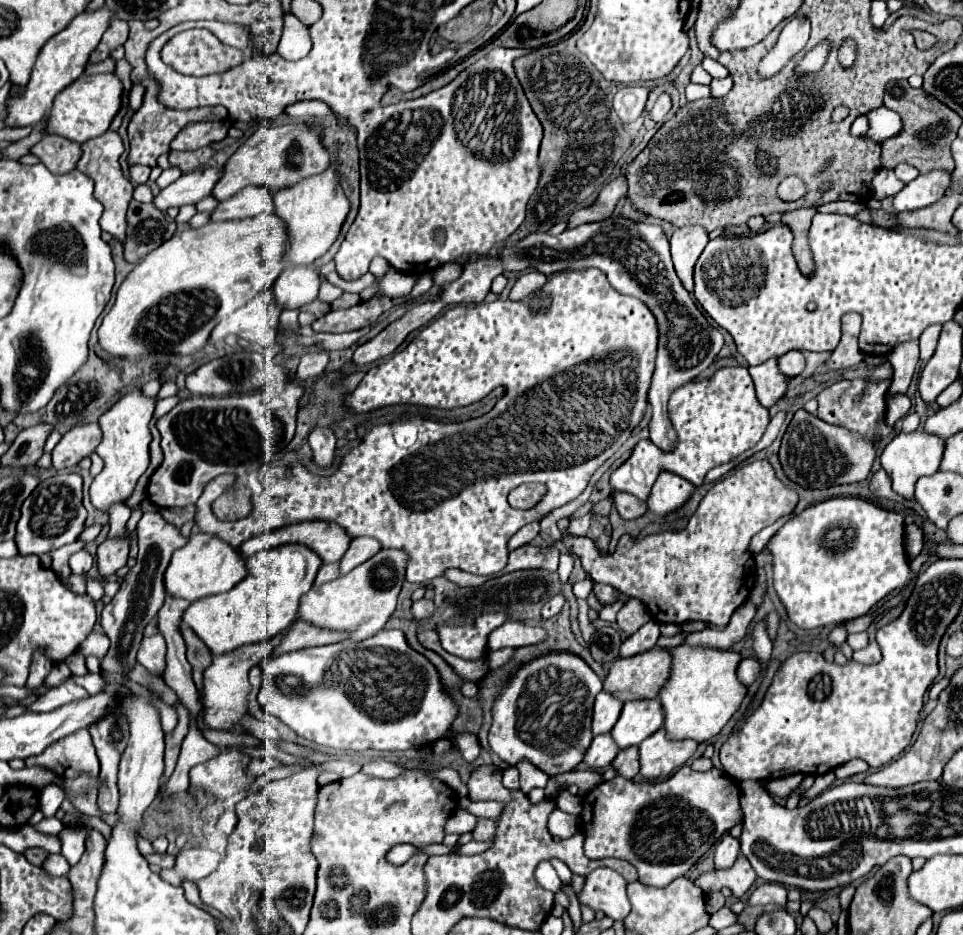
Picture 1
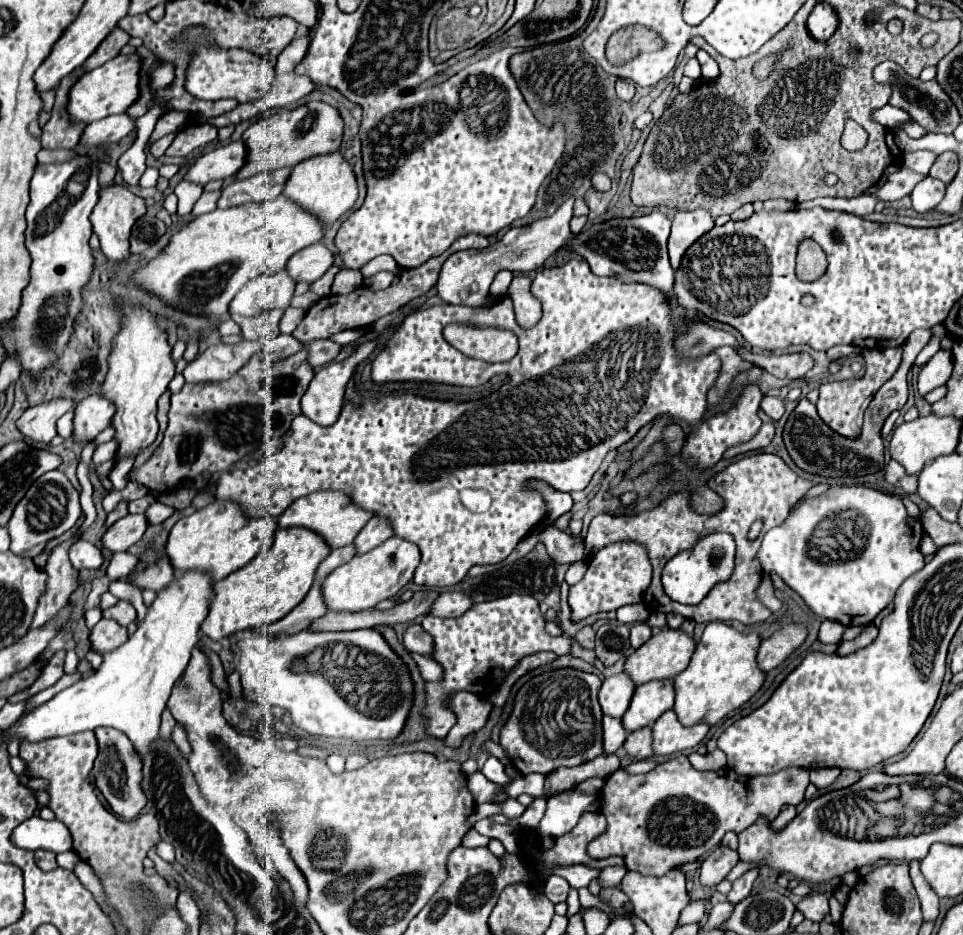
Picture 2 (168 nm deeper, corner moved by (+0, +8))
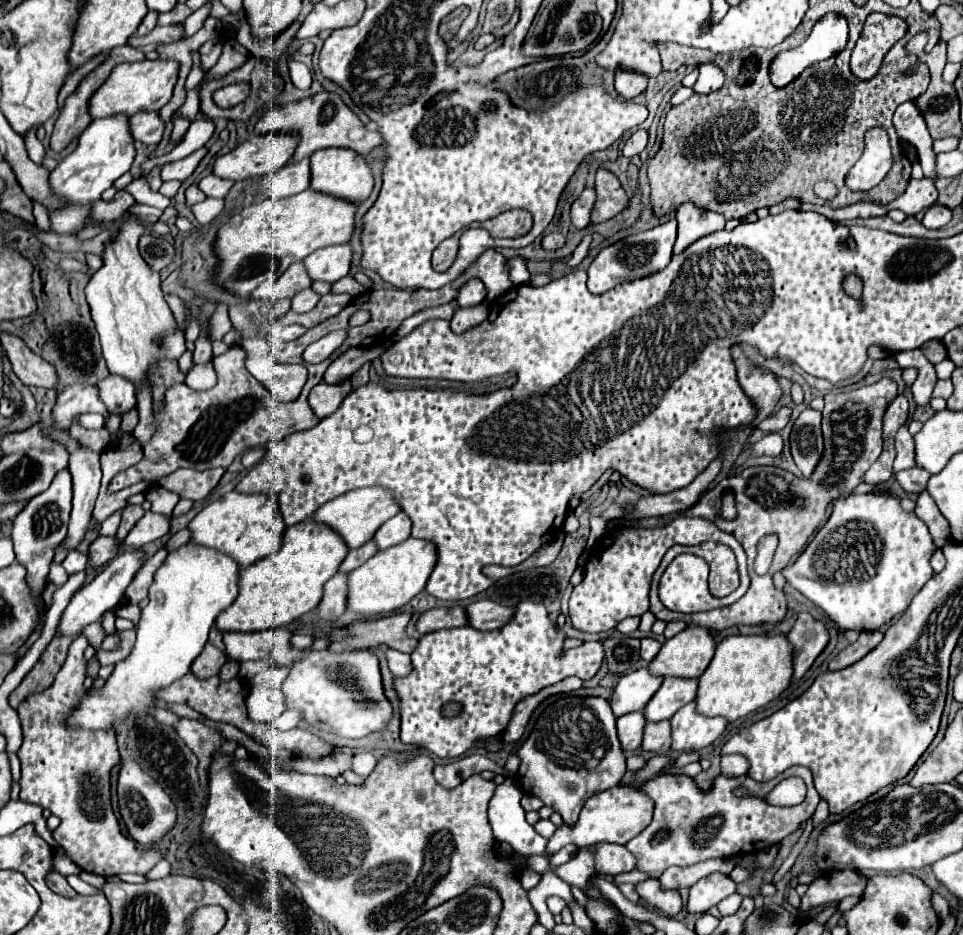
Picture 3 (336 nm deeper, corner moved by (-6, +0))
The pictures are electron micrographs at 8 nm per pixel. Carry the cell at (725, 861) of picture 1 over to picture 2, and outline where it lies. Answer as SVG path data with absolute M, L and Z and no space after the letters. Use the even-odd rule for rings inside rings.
M716 847L700 867L700 885L702 887L716 887L720 881L726 879L730 869L738 863L738 853L726 847Z

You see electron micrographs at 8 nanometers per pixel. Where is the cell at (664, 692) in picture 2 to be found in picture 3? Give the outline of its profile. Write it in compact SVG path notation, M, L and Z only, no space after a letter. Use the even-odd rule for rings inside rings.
M666 677L664 683L660 685L660 689L654 693L654 697L648 701L648 705L644 709L646 721L656 723L656 721L670 719L680 707L694 701L696 687L698 687L696 679Z

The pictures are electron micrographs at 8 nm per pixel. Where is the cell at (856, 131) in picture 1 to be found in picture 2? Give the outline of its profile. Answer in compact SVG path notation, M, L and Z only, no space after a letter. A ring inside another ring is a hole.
M884 105L882 109L878 109L874 113L876 121L880 121L884 127L892 129L892 127L898 127L902 123L910 123L912 117L904 111L904 109L898 109L898 107L892 107L892 105Z

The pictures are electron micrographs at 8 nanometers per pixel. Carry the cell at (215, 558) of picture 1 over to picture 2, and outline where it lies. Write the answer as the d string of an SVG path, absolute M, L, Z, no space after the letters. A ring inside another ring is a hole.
M214 499L204 509L194 511L188 517L182 517L170 531L166 555L174 569L204 569L214 573L214 581L224 579L232 571L248 565L256 553L262 549L268 533L276 531L276 519L266 517L248 517L244 509L230 499Z

